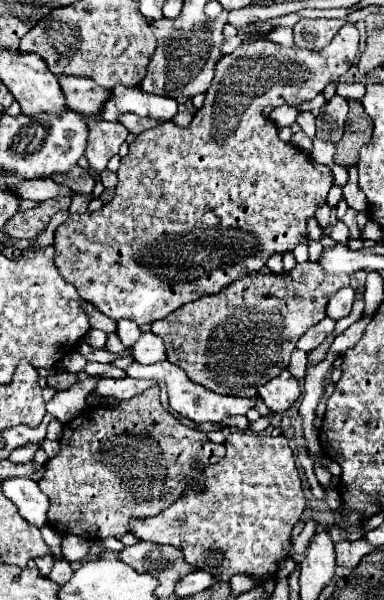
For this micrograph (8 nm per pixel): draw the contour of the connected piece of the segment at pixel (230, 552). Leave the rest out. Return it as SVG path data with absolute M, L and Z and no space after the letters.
M233 431L225 447L225 457L217 465L205 467L203 491L187 491L179 501L175 501L159 515L145 521L133 521L131 531L141 541L169 543L181 549L185 561L197 565L197 569L213 573L213 577L217 577L219 581L229 581L237 573L245 573L255 577L257 581L265 581L277 569L275 561L281 561L289 555L291 529L305 509L305 495L295 467L295 457L283 435L263 437L247 431Z

